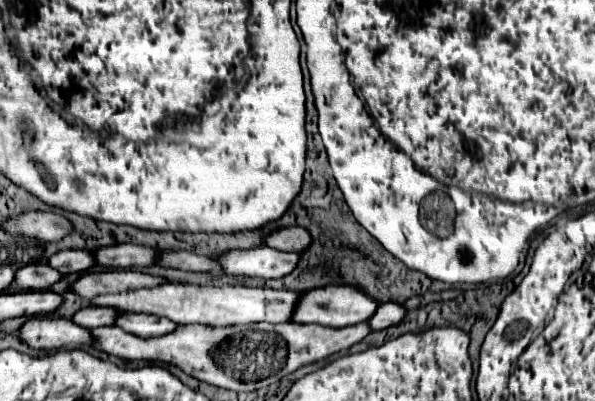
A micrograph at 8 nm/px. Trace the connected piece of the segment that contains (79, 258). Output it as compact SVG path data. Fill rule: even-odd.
M60 250L48 258L48 266L56 268L62 274L86 272L94 264L94 256L88 254L88 250Z

